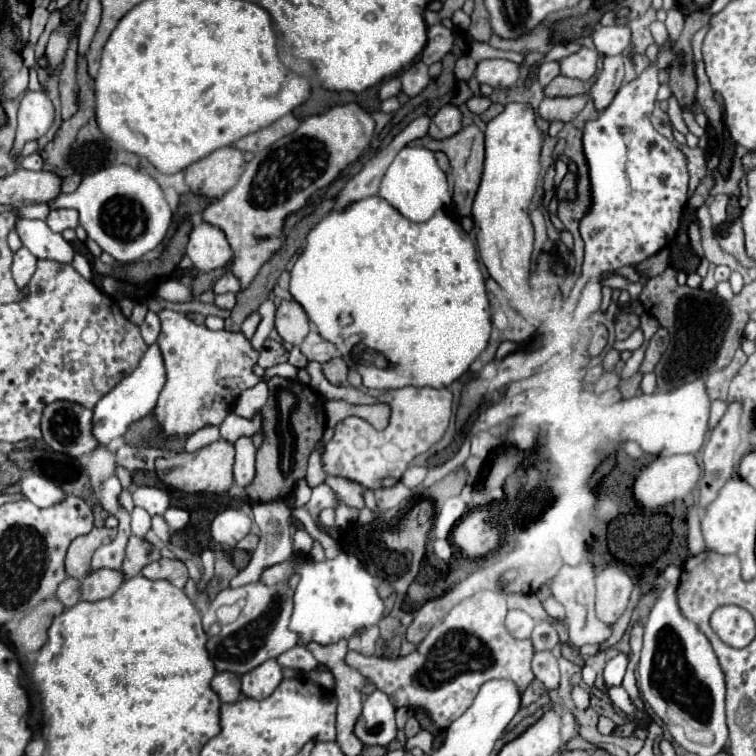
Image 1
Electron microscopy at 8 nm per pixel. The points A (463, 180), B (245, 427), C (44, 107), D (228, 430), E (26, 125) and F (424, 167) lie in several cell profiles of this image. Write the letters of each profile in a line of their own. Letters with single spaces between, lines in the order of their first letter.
A
B D
C E
F

